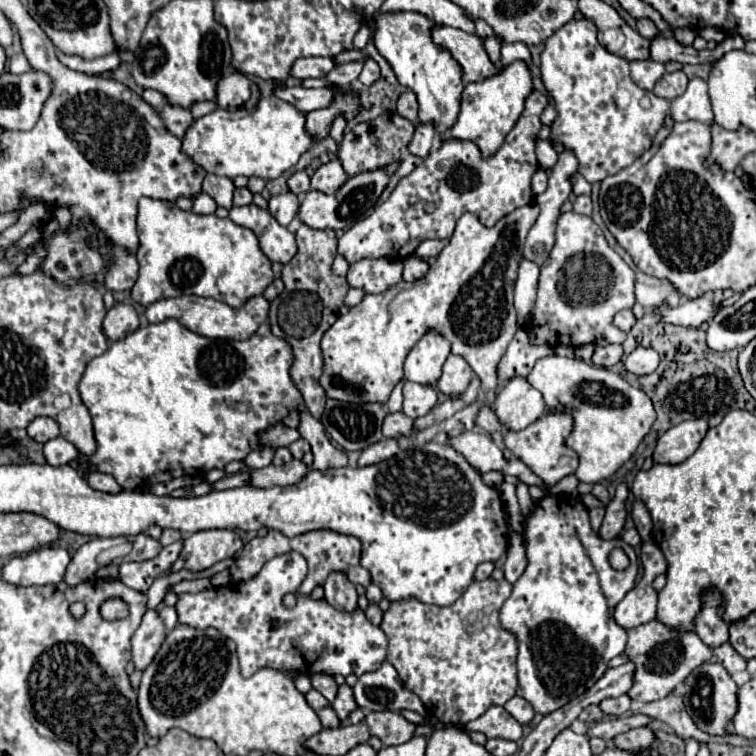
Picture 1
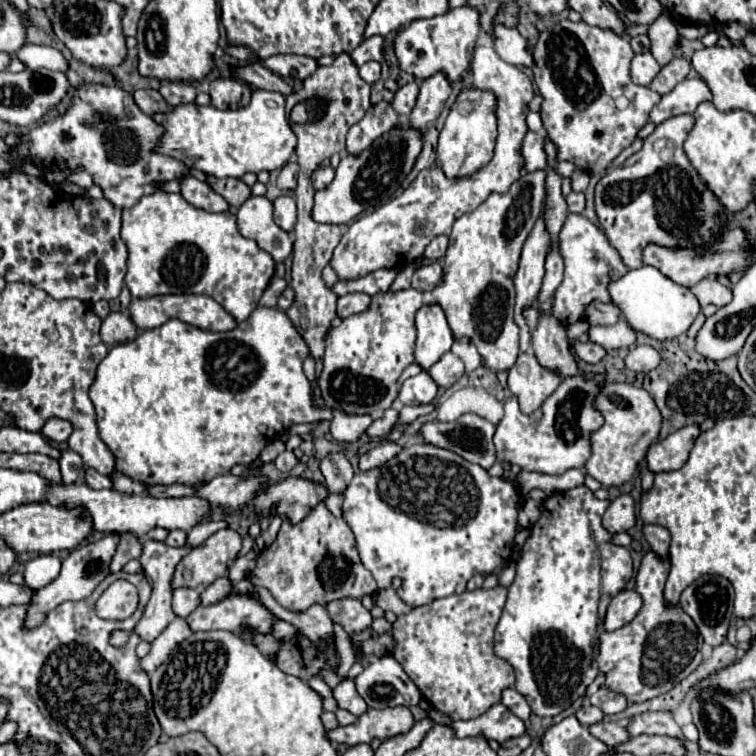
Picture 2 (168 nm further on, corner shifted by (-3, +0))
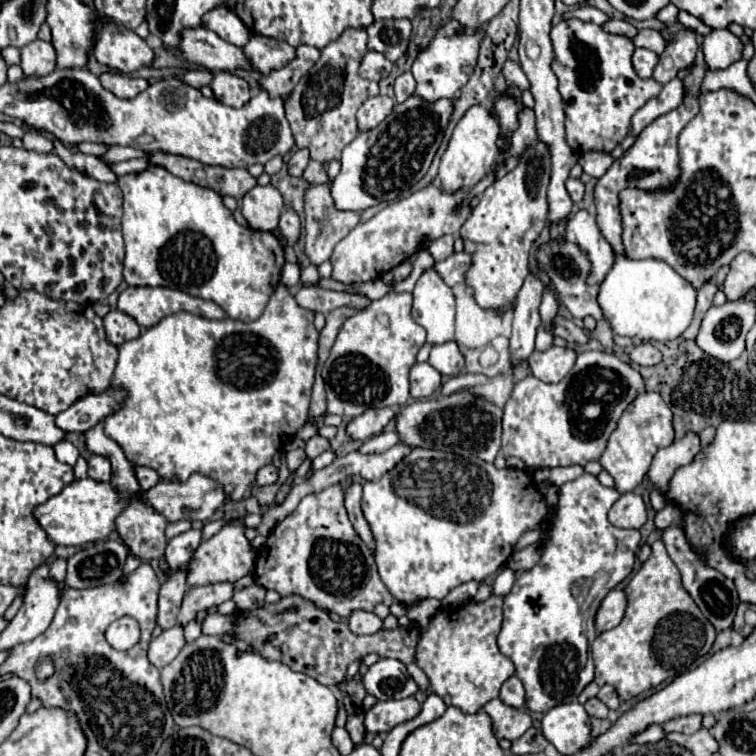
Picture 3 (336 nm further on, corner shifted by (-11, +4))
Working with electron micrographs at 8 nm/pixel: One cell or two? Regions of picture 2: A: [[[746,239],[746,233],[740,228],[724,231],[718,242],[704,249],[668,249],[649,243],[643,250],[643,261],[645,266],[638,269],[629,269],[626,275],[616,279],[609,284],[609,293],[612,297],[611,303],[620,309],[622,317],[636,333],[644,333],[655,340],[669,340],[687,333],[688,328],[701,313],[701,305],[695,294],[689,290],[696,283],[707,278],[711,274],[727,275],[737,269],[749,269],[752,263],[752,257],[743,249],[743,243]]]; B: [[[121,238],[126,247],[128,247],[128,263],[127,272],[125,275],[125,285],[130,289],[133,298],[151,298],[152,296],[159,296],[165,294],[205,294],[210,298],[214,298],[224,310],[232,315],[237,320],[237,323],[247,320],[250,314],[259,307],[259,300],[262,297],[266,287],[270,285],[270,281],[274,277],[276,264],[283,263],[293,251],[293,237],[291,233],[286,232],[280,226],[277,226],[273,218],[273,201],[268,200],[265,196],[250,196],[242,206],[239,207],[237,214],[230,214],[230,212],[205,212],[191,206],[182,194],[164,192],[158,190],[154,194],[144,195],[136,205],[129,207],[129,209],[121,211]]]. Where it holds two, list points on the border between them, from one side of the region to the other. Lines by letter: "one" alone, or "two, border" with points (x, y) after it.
A: two, border (645, 265), (653, 265), (668, 278), (680, 285), (684, 285), (688, 289)
B: two, border (236, 215), (238, 230), (245, 237), (253, 239), (267, 251), (275, 264)

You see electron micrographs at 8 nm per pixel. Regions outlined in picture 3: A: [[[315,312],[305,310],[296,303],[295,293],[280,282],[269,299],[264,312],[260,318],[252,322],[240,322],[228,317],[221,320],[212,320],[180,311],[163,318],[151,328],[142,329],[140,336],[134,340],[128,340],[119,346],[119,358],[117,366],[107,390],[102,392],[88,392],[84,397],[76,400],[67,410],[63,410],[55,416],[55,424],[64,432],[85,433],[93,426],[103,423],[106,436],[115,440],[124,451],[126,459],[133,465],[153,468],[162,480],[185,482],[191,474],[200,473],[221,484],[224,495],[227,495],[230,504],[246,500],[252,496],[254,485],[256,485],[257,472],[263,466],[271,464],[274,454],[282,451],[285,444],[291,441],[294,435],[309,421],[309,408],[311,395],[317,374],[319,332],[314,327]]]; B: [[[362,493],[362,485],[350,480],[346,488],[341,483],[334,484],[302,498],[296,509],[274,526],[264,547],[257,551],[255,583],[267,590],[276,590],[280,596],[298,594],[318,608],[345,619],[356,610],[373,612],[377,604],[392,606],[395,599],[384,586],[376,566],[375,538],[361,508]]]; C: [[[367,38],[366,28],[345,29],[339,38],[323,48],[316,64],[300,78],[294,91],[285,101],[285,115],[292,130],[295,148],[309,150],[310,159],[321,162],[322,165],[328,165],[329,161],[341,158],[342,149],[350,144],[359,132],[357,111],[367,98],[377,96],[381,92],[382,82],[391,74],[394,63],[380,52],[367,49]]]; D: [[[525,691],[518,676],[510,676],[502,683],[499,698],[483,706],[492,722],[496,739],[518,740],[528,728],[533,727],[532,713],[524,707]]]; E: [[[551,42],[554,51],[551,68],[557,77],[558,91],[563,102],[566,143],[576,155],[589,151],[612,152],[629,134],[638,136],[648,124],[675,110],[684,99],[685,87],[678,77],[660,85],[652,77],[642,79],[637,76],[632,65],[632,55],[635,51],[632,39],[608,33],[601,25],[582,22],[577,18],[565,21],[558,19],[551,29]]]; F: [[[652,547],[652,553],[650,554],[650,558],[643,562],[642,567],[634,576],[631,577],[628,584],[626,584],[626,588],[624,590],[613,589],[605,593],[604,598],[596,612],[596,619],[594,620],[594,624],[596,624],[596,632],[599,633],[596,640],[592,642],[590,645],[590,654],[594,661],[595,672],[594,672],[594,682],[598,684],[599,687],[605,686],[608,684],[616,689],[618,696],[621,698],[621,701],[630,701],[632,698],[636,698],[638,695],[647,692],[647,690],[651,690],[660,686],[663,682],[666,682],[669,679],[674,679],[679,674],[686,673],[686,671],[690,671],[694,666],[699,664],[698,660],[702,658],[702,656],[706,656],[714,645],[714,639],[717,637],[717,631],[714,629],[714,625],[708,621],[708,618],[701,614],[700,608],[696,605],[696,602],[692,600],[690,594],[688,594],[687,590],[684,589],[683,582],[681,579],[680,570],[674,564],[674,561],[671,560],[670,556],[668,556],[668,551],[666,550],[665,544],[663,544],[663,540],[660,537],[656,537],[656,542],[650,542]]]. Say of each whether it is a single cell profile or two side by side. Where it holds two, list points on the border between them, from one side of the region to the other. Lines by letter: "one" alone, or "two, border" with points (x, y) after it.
A: two, border (111, 385), (123, 387), (126, 391), (126, 396), (121, 407), (108, 415), (103, 422)
B: two, border (345, 488), (344, 507), (349, 521), (363, 543), (374, 553)
C: two, border (367, 49), (359, 61), (358, 74), (365, 79), (373, 80), (380, 84)
D: two, border (498, 699), (501, 699), (507, 705), (524, 709)
E: two, border (663, 85), (660, 91), (651, 97), (630, 118), (629, 133)
F: two, border (623, 590), (626, 605), (621, 620), (613, 627), (599, 633)

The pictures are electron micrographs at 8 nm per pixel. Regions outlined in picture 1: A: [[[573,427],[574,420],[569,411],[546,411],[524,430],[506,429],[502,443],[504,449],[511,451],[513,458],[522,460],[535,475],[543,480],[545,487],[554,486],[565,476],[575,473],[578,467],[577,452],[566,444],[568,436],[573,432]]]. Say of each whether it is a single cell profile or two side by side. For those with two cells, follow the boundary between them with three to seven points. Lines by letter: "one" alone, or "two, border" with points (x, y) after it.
A: one

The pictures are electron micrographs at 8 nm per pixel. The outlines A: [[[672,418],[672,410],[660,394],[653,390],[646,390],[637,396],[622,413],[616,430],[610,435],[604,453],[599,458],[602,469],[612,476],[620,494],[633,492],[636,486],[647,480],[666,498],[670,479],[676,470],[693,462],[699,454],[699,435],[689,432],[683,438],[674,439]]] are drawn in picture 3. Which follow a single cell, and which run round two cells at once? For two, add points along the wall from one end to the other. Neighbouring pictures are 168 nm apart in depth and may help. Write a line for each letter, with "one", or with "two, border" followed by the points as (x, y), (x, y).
A: two, border (675, 439), (668, 445), (662, 446), (654, 454), (646, 473), (646, 479)

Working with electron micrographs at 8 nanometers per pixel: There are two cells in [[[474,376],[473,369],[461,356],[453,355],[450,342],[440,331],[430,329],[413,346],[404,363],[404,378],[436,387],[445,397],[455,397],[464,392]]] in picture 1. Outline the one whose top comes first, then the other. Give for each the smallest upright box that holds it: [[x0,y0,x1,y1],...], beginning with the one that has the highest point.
[[404,331,450,387],[435,353,474,397]]

